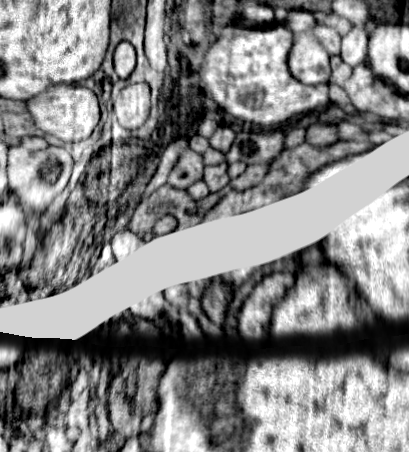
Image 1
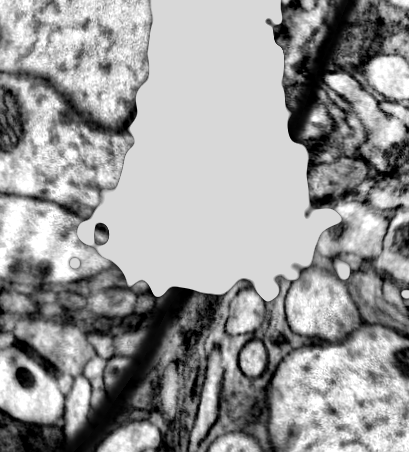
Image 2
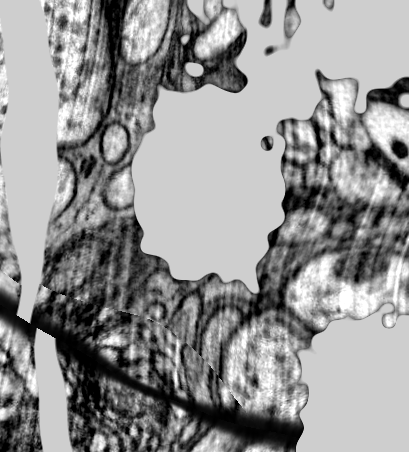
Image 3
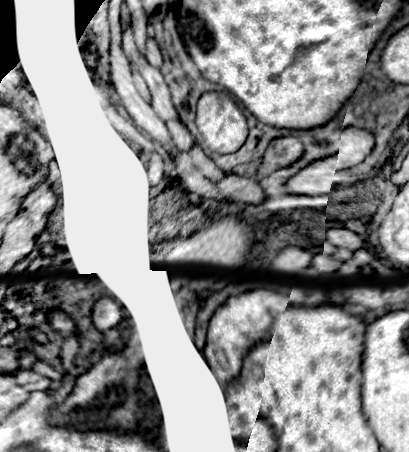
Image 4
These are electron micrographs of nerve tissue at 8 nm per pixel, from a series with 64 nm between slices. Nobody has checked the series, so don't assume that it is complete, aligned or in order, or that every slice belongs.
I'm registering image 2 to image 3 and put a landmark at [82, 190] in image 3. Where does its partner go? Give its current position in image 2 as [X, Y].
[277, 308]

